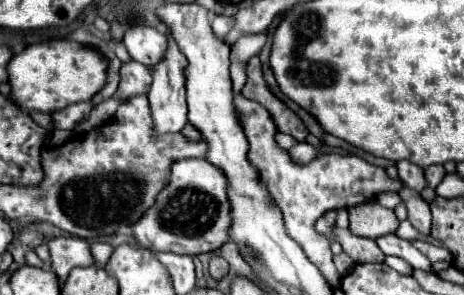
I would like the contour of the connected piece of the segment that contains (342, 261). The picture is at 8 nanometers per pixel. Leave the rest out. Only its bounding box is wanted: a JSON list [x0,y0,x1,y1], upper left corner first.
[334,253,354,275]

